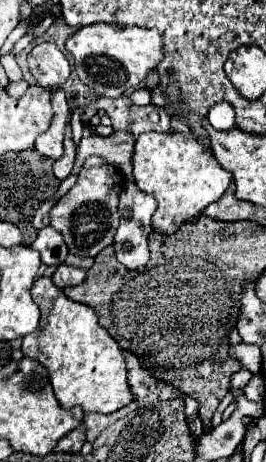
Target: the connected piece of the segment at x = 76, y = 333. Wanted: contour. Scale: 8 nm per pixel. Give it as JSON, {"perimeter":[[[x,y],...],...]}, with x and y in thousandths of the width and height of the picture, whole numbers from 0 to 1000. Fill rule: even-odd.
{"perimeter":[[[150,602],[120,619],[120,645],[158,671],[135,719],[90,727],[83,762],[180,797],[203,853],[233,883],[301,879],[316,892],[421,896],[504,866],[481,831],[481,797],[451,745],[368,701],[361,675],[241,641],[188,602]]]}

